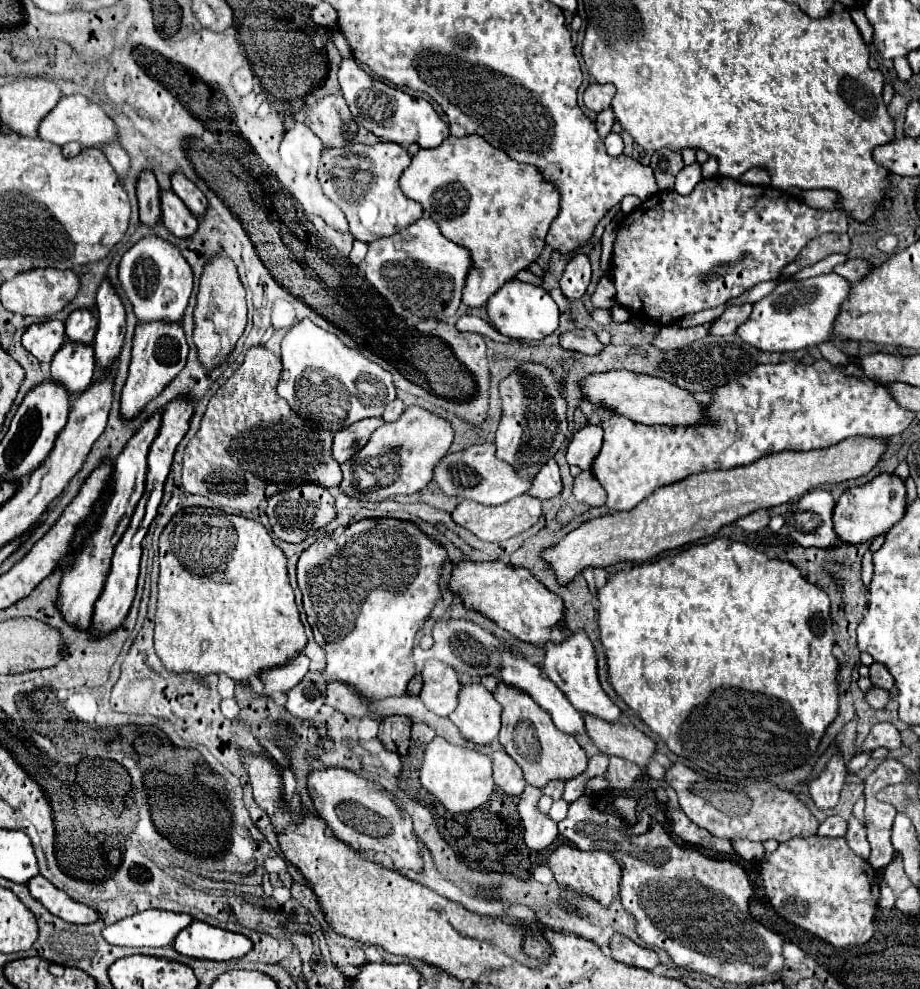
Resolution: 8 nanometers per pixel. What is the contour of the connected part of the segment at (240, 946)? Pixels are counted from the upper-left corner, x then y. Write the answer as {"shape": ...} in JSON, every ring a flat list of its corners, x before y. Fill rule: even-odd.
{"shape":[[193,921,175,937,173,947,187,957,229,961,247,955,253,949,253,941,241,933,219,929,205,921]]}

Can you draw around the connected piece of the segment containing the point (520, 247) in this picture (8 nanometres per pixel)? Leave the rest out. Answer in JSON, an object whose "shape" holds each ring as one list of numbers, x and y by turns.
{"shape":[[467,135,463,139,447,137,435,149,421,149,411,165,403,171,399,185,409,199,423,205,425,215,439,223,441,233,471,251,473,269,467,275,467,285,463,289,463,303,467,307,483,307,487,299,499,291,507,281,511,281,521,269,527,269,537,261,545,249,545,237,559,211,559,191,543,177,535,165,519,163,509,159,503,149,489,145,479,135]]}

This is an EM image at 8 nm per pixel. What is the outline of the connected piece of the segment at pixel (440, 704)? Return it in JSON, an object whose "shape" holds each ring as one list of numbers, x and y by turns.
{"shape":[[431,659,423,665,421,677,423,677,423,689,419,695,421,701,435,715,447,717,457,707,457,693,461,689,455,669,443,665,441,661]]}

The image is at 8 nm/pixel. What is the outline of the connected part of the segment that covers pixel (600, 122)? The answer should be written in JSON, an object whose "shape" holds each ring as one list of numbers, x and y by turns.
{"shape":[[607,109,607,111,603,111,603,113,599,113,599,117,597,117,597,131,599,131,599,135,601,137,607,137,609,133,611,133,611,127,613,127,613,123,615,123,615,117,613,117,613,111,611,109]]}

